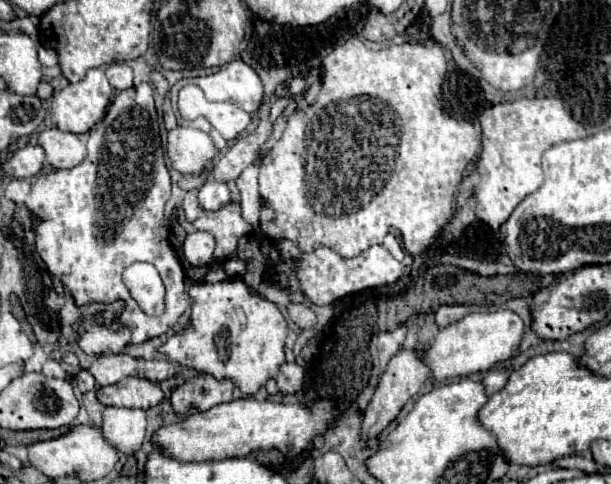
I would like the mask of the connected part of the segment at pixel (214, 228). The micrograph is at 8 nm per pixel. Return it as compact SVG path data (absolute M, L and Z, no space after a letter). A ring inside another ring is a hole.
M228 203L220 211L206 211L202 217L198 217L198 221L194 221L194 227L210 233L216 239L214 259L232 257L238 239L252 233L252 227L242 221L240 205L236 203Z

